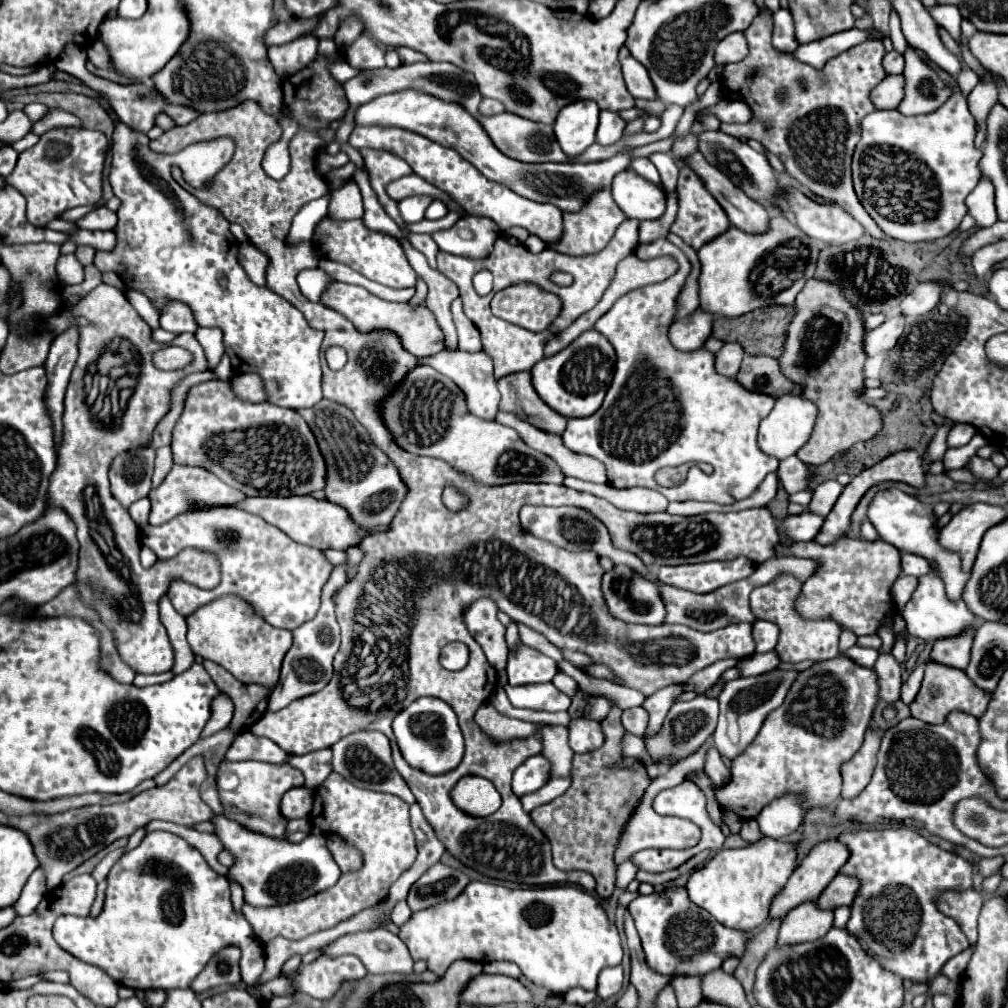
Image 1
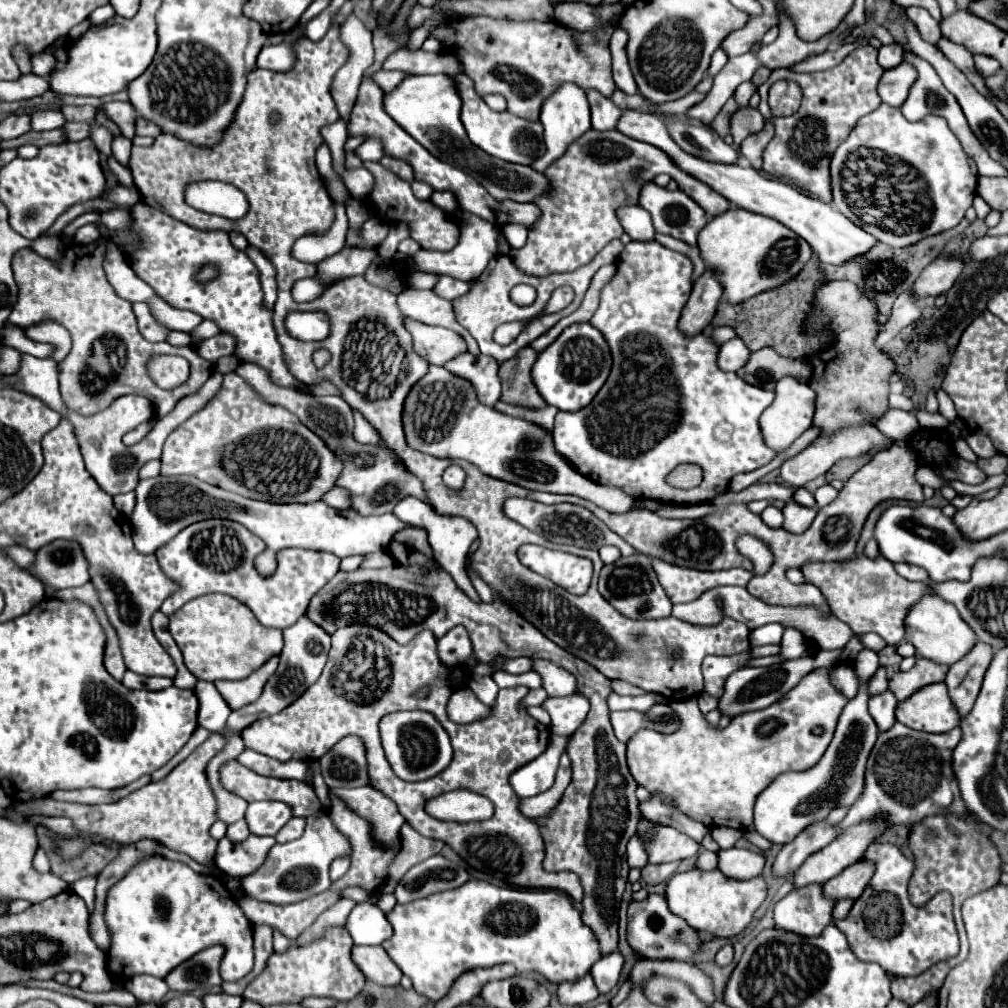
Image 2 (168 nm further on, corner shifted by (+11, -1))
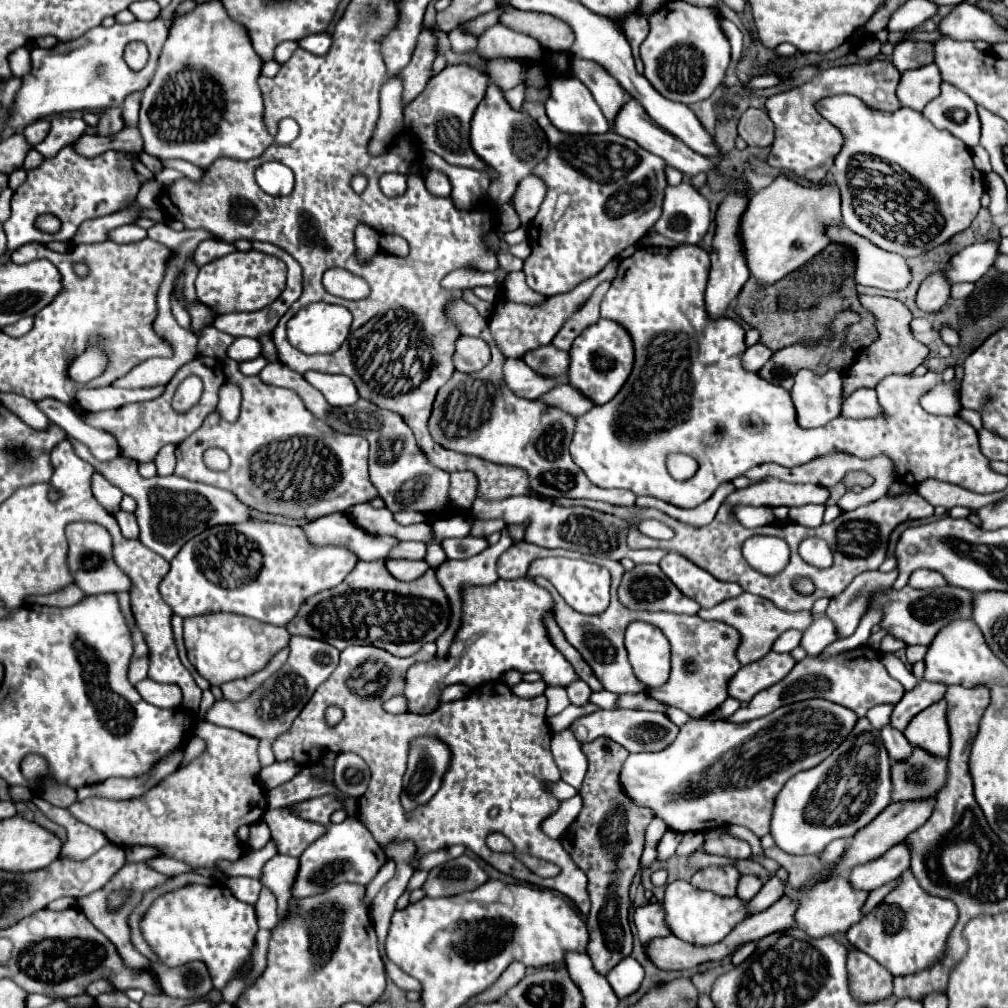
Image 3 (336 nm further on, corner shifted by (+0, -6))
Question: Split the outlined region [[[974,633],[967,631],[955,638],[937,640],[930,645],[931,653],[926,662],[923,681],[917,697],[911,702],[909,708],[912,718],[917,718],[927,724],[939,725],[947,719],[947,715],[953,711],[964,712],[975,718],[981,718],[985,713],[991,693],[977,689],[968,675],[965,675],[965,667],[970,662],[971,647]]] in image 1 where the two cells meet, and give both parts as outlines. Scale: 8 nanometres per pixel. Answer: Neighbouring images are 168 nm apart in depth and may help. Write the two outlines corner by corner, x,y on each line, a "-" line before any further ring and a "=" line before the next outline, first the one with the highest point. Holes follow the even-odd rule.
967,631
955,638
937,640
930,645
929,661
965,670
970,662
974,633
=
928,661
919,693
909,708
912,718
917,718
927,724
939,725
945,722
947,715
953,711
964,712
977,719
981,718
989,705
990,698
991,693
977,689
968,675
965,675
964,670

